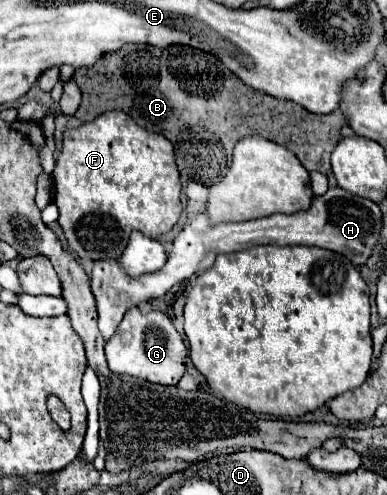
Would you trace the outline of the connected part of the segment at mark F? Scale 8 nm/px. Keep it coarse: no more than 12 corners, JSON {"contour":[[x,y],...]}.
{"contour":[[107,111],[63,133],[53,185],[81,261],[181,215],[173,143]]}

